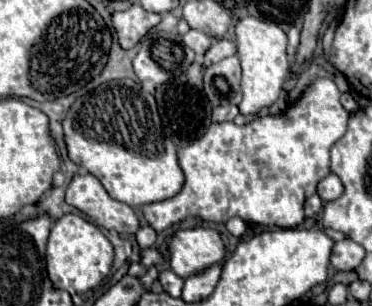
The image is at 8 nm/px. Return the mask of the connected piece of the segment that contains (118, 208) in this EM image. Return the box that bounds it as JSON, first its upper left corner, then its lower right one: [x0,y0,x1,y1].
[67,173,139,235]

